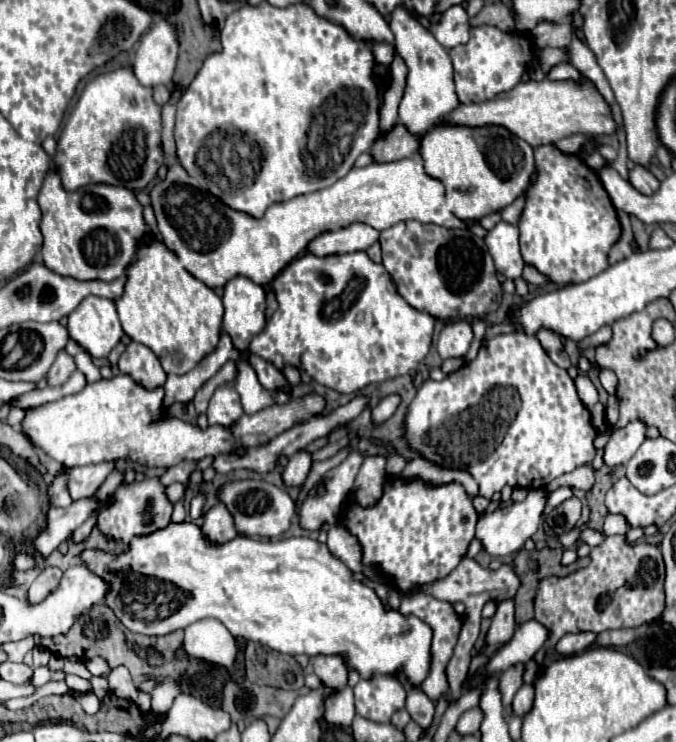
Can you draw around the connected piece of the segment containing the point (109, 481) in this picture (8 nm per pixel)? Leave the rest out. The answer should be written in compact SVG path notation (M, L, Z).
M114 470L106 480L104 480L104 484L98 488L98 494L96 494L96 498L98 500L104 500L104 498L108 498L120 484L124 482L124 474L120 472L120 470Z

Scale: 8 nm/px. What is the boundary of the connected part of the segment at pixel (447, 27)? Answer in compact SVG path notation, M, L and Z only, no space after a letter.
M452 6L450 10L446 10L446 14L442 14L438 24L432 28L432 34L448 50L466 44L470 38L470 22L466 10L462 6Z

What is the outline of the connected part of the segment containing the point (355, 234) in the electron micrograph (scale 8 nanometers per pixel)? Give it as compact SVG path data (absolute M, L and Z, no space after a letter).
M354 222L342 230L320 234L318 238L314 238L314 242L310 242L308 252L326 256L326 254L346 254L354 250L368 250L378 240L378 236L380 232L376 228L362 222Z

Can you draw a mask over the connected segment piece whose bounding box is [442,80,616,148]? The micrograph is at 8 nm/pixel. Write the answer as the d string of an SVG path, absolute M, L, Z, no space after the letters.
M586 80L582 86L574 82L520 82L508 92L498 94L492 100L476 102L476 104L460 104L446 118L442 118L450 126L504 126L518 138L526 140L532 148L552 144L570 134L614 134L616 124L612 120L610 108L604 98L596 92L594 84Z

